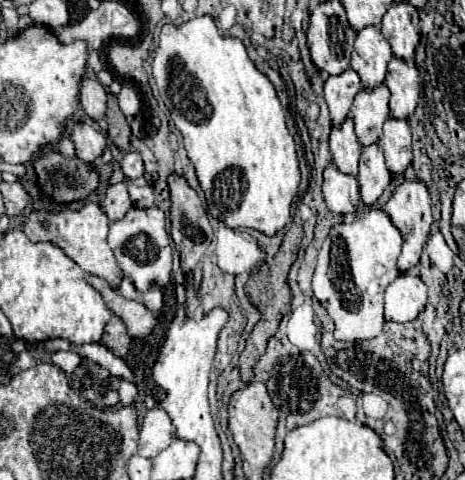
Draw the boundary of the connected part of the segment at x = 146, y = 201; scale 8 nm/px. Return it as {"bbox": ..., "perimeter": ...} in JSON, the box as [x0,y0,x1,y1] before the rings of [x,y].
{"bbox":[127,181,155,209],"perimeter":[[[127,181],[127,187],[129,187],[129,195],[131,195],[133,203],[139,203],[141,209],[151,207],[151,205],[155,203],[153,187],[149,187],[149,185],[145,185],[145,187],[137,187],[133,181]]]}

